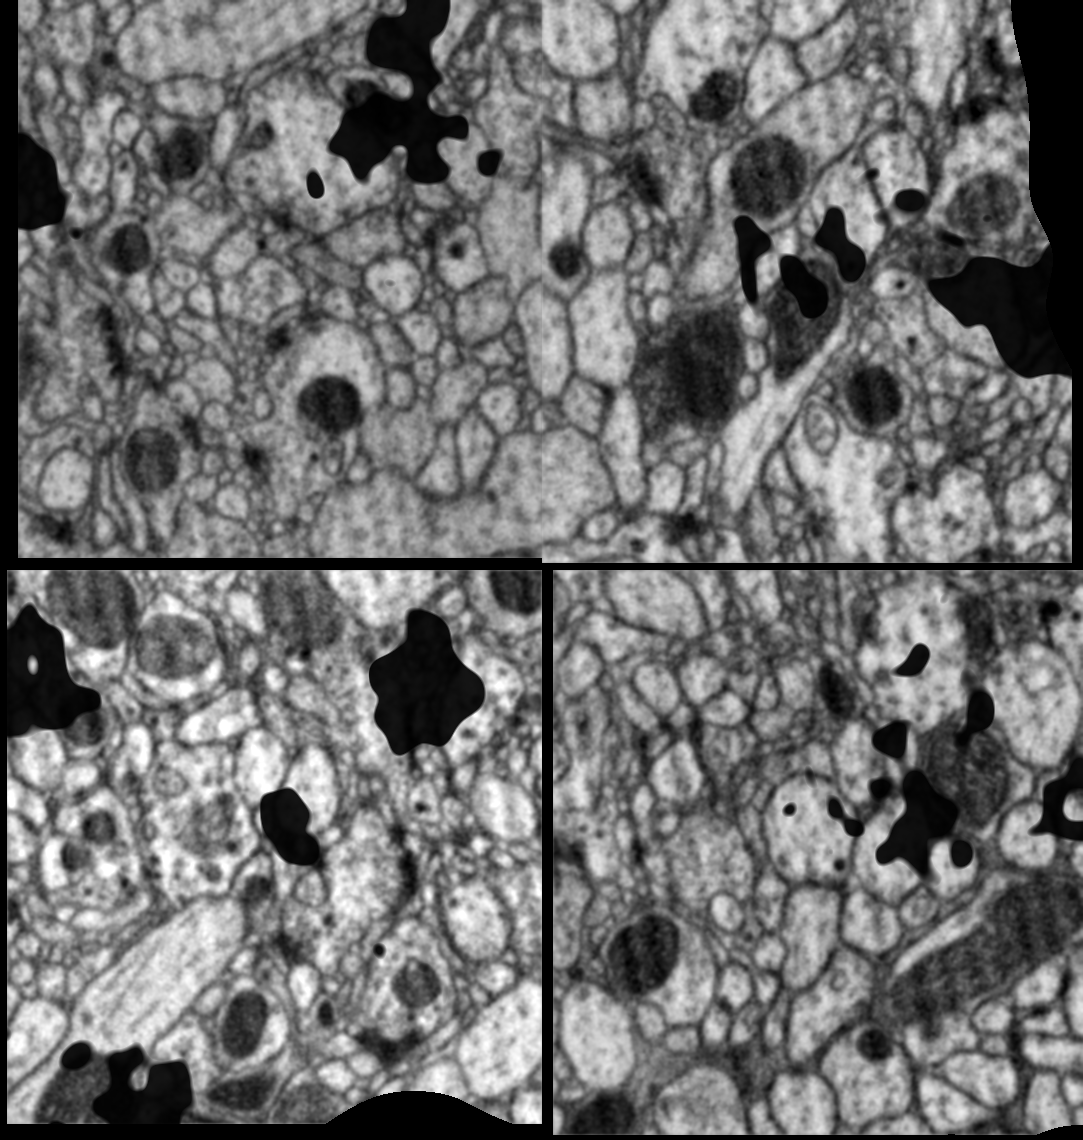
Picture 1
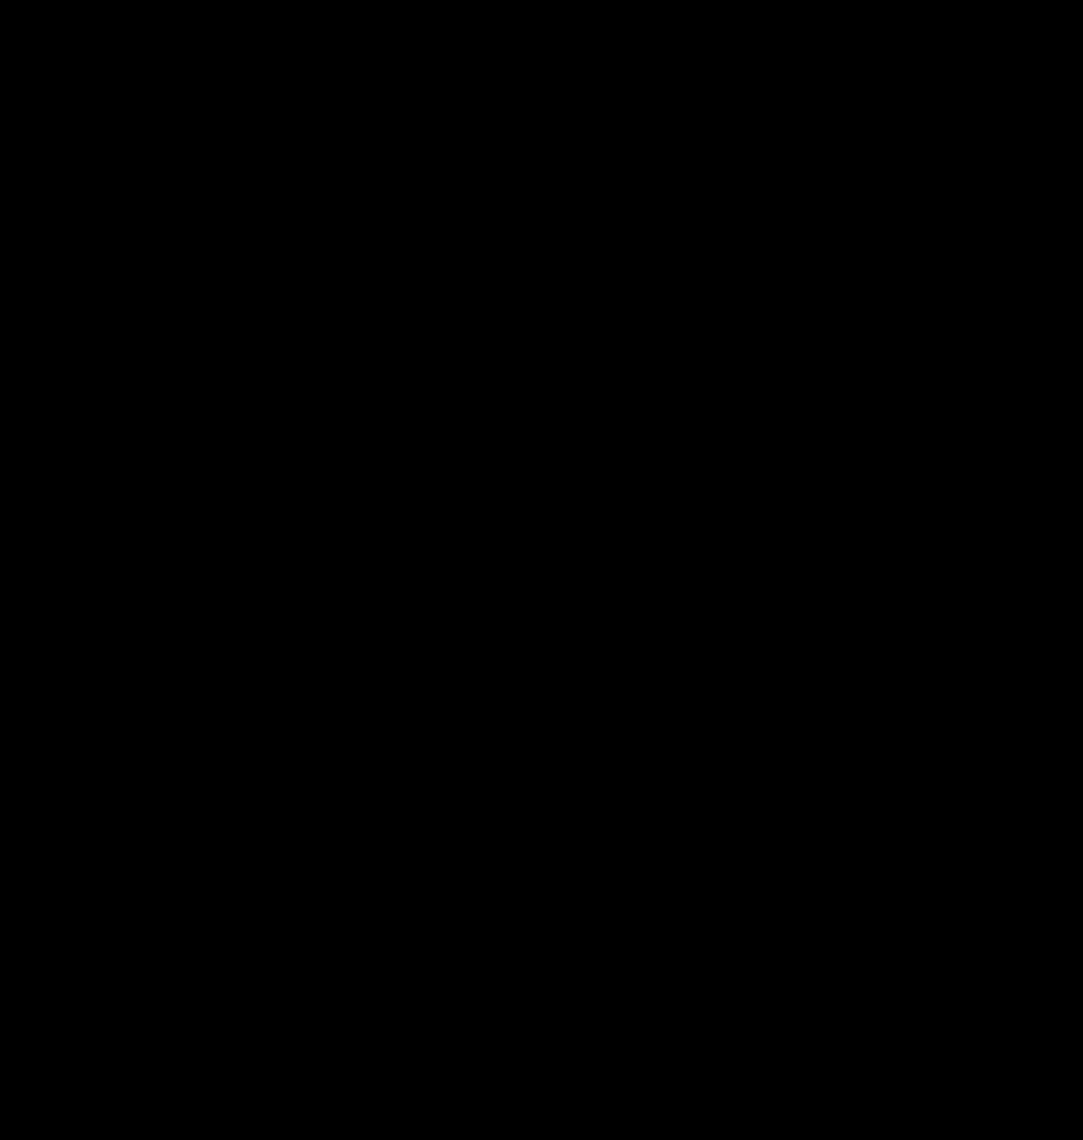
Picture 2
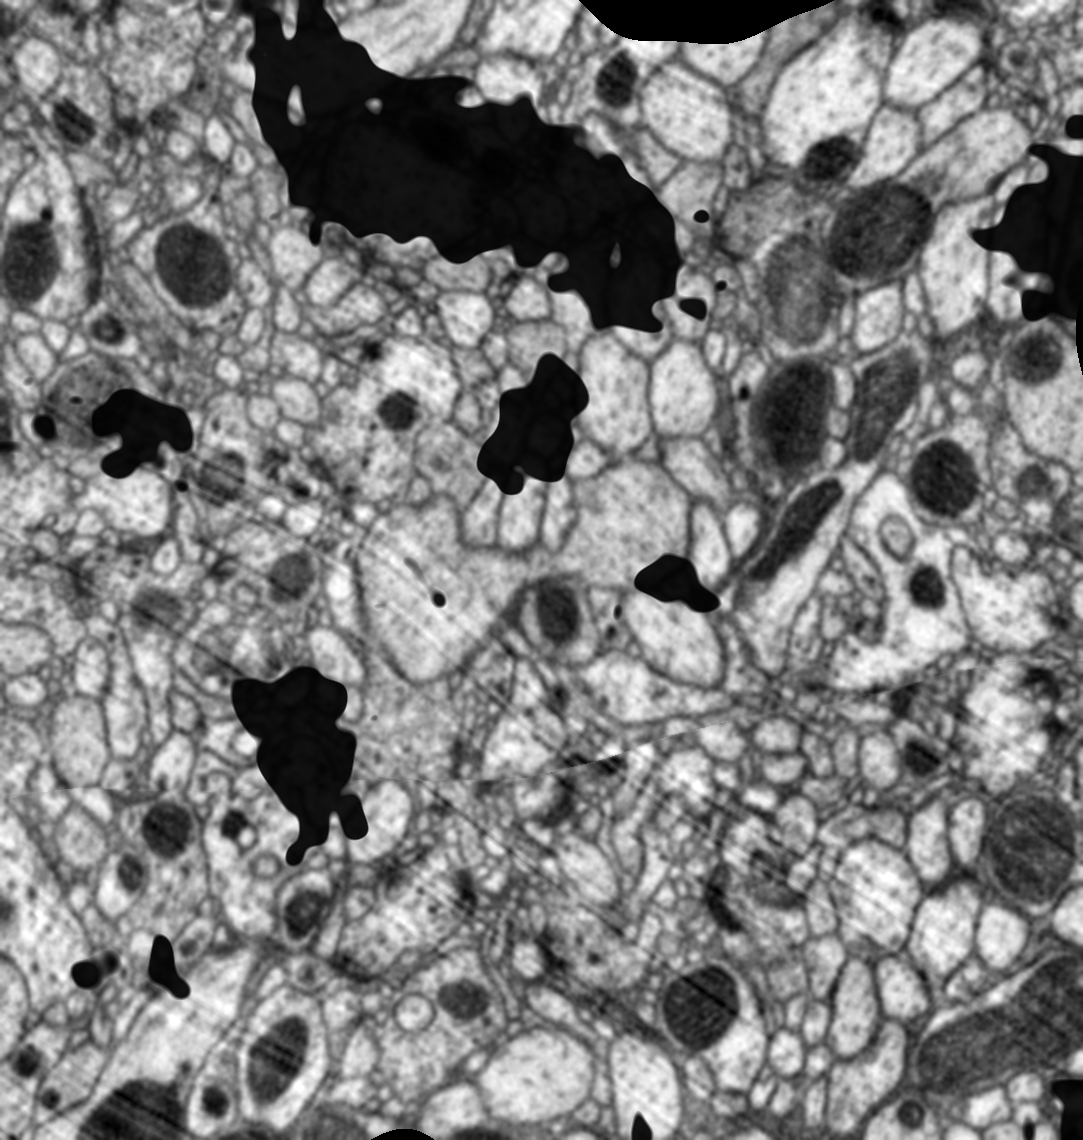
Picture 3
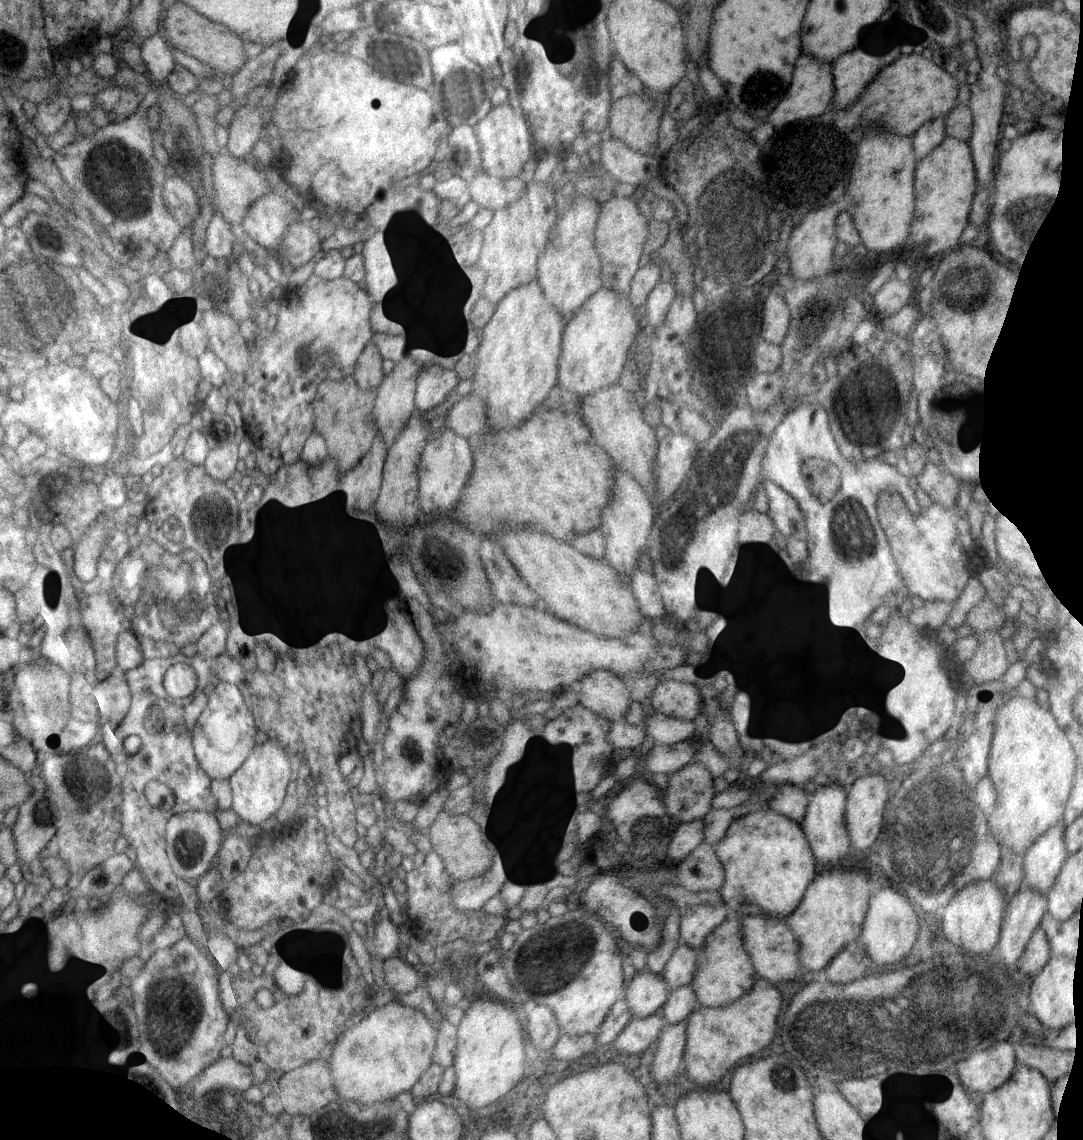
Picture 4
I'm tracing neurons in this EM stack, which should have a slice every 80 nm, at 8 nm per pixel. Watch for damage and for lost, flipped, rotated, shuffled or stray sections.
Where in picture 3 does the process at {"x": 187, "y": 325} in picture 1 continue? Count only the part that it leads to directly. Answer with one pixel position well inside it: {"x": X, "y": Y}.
{"x": 297, "y": 356}

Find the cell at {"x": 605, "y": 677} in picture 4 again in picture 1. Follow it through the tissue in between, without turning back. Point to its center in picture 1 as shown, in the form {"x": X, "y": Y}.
{"x": 657, "y": 683}

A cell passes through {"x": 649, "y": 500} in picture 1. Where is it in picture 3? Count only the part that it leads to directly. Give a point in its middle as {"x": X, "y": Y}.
{"x": 741, "y": 524}

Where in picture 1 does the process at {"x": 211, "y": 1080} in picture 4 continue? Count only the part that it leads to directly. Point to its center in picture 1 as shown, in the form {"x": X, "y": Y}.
{"x": 335, "y": 1074}

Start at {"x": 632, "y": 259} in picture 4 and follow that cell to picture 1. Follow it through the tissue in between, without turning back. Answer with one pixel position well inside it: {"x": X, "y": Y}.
{"x": 608, "y": 234}

